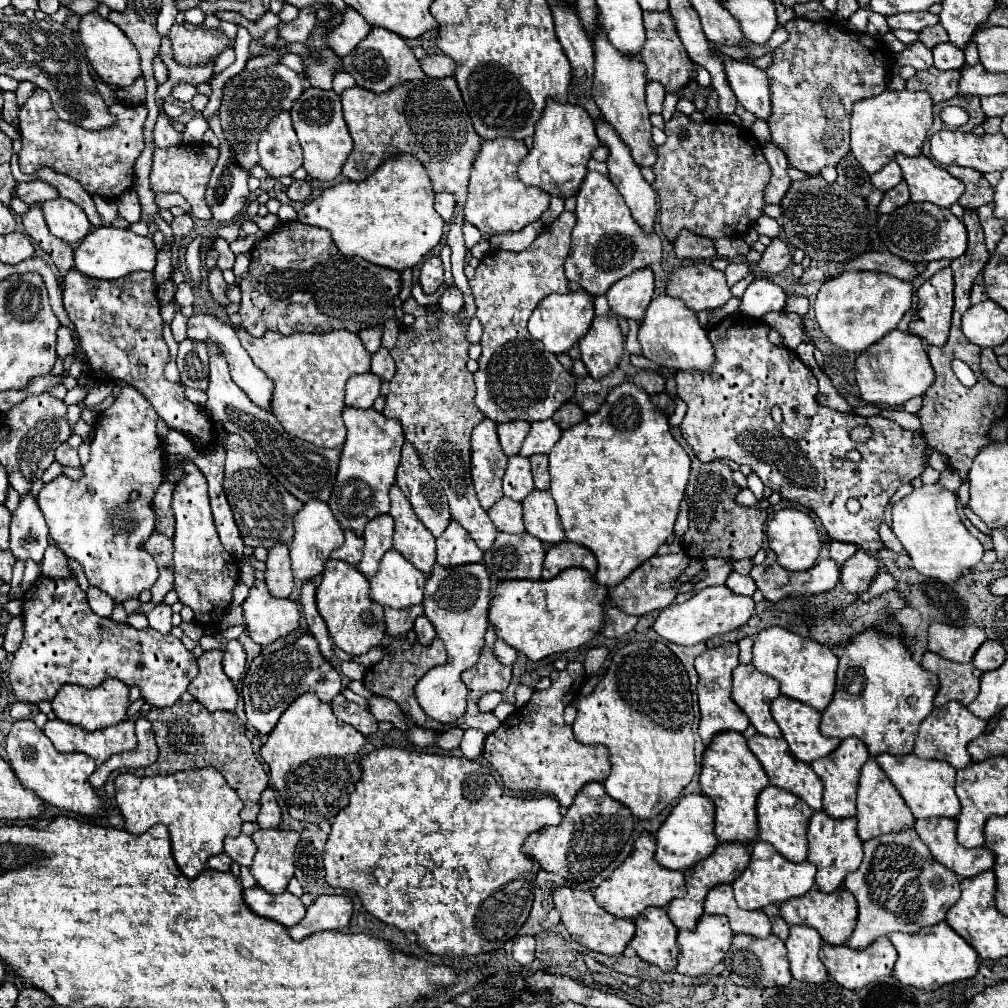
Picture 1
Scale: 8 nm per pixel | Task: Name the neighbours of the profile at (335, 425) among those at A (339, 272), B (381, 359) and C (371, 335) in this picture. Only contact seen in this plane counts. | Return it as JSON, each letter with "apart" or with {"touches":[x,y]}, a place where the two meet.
{"A":{"touches":[295,332]},"B":{"touches":[370,362]},"C":{"touches":[363,344]}}

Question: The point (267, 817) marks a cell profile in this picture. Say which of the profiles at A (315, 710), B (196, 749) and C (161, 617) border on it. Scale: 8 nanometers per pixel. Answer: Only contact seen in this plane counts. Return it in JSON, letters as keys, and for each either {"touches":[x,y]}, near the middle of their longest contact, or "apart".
{"A":{"touches":[274,789]},"B":{"touches":[259,802]},"C":"apart"}

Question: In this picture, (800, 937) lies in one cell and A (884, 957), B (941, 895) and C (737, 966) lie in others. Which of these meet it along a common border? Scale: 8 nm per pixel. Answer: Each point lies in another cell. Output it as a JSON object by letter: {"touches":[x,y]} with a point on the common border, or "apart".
{"A":{"touches":[822,961]},"B":"apart","C":{"touches":[788,960]}}

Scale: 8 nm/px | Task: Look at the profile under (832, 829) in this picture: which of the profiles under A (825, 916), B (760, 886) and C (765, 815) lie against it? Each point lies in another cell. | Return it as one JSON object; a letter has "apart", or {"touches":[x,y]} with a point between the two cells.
{"A":{"touches":[826,891]},"B":{"touches":[815,869]},"C":{"touches":[806,835]}}

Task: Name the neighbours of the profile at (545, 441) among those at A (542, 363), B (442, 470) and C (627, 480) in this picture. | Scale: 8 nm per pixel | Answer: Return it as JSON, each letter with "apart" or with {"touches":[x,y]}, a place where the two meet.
{"A":{"touches":[541,420]},"B":"apart","C":{"touches":[556,443]}}

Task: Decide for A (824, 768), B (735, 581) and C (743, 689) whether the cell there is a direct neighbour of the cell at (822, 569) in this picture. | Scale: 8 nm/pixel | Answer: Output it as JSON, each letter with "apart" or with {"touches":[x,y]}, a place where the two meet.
{"A":"apart","B":{"touches":[753,581]},"C":"apart"}

